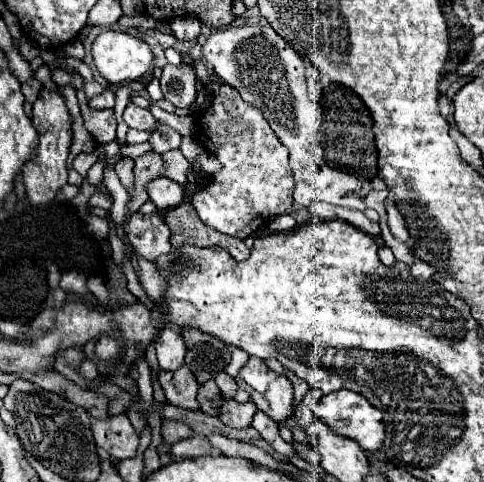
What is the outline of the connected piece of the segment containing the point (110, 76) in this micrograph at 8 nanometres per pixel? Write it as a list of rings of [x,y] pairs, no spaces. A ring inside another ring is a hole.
[[[114,30],[102,32],[92,42],[92,58],[100,76],[110,84],[138,80],[152,64],[152,52],[146,42]]]

